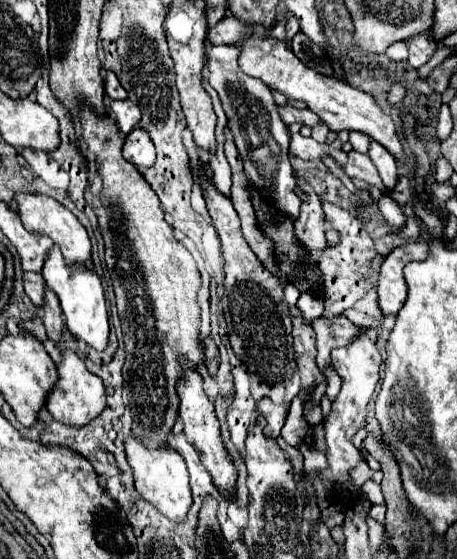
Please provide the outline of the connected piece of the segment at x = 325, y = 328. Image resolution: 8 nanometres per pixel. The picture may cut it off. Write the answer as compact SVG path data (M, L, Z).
M338 316L332 320L316 318L312 322L316 334L316 348L318 348L318 368L320 372L324 366L330 366L330 352L338 346L348 346L360 334L358 326L354 326L346 316Z

